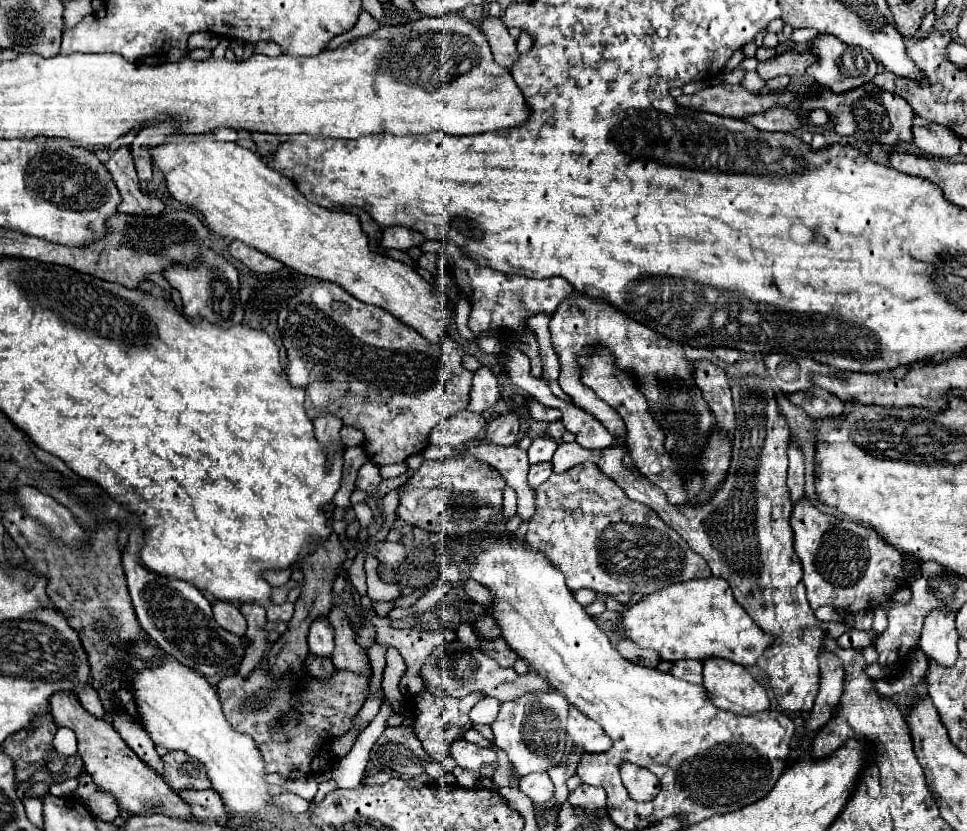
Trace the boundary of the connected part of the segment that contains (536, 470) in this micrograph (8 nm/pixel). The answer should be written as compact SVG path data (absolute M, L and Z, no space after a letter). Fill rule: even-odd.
M550 462L530 466L530 472L528 472L528 484L530 484L530 488L536 490L544 480L548 480L550 474L552 474L552 464Z

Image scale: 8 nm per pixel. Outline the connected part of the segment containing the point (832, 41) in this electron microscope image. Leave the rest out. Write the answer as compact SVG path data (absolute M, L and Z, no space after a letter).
M819 34L810 42L810 46L808 51L816 56L816 64L812 64L806 74L810 74L816 82L830 86L832 92L846 92L850 88L858 88L860 84L866 84L876 76L876 62L872 60L872 56L868 56L868 52L864 52L864 48L852 48L829 34Z

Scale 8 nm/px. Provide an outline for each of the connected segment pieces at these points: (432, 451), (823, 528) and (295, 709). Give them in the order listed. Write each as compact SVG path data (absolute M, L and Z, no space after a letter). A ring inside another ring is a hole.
M428 444L420 456L424 460L444 460L444 458L450 458L454 454L454 448L448 448L448 446L436 446L436 444Z
M806 498L794 504L790 524L794 528L794 550L804 568L804 584L812 610L832 606L846 614L878 608L892 598L902 584L910 584L920 570L904 574L900 570L902 554L870 526L856 524L848 516L824 514Z
M254 670L246 680L240 676L220 680L216 692L228 724L256 740L266 774L278 772L294 780L322 774L328 768L332 742L354 728L354 720L366 700L368 680L368 676L350 670L334 670L330 680L304 676L298 686L292 674L272 676L266 670Z

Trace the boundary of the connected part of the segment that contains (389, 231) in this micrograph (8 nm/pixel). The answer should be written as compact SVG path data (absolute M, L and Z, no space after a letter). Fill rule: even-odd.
M390 226L390 228L384 228L382 246L384 248L396 248L396 250L408 250L408 248L416 246L412 236L414 236L414 232L404 228L404 226Z

